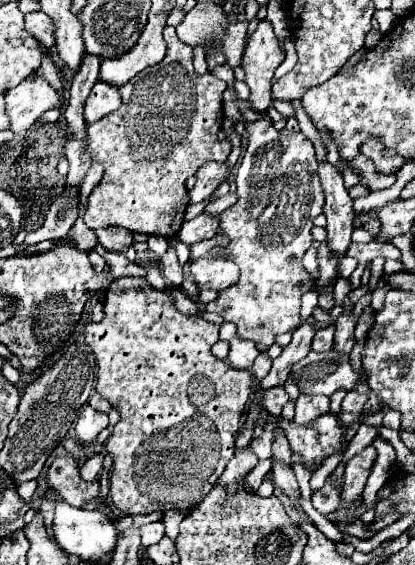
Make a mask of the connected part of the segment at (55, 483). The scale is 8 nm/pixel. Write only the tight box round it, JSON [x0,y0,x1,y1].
[47,455,99,507]

